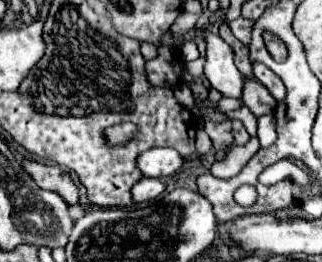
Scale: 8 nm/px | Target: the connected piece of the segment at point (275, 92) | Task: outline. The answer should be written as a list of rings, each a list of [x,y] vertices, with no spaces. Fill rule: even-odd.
[[[254,63],[252,67],[254,67],[254,77],[272,93],[272,97],[276,101],[282,101],[286,97],[286,87],[284,87],[282,79],[262,63]]]

